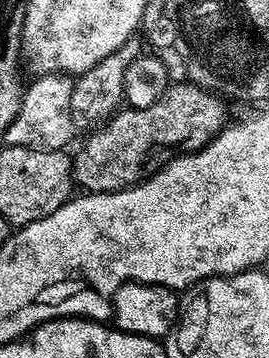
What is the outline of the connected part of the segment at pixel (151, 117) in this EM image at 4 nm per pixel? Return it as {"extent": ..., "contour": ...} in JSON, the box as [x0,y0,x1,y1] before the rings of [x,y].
{"extent":[72,82,227,193],"contour":[[[177,82],[171,84],[167,91],[165,91],[158,99],[158,102],[151,104],[148,108],[136,108],[131,107],[123,108],[119,110],[116,114],[113,114],[111,119],[108,122],[105,122],[104,125],[99,126],[95,131],[89,132],[87,134],[88,142],[81,147],[77,153],[74,153],[72,157],[72,180],[77,186],[81,185],[81,190],[90,192],[90,193],[116,193],[118,190],[128,189],[132,185],[139,184],[145,178],[151,177],[154,173],[157,172],[163,165],[167,165],[173,157],[177,156],[177,153],[181,152],[196,152],[201,149],[202,146],[206,146],[212,139],[222,130],[224,127],[227,118],[226,111],[224,109],[225,102],[215,94],[211,94],[209,91],[199,88],[197,85],[186,84],[184,82]]]}

